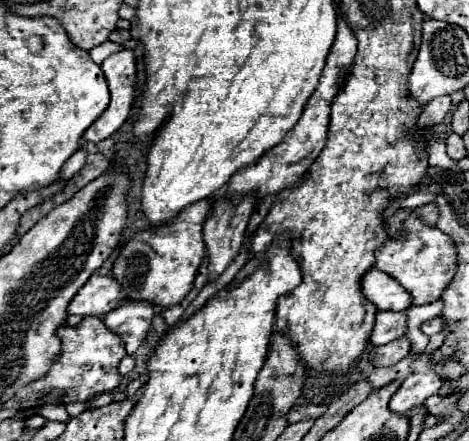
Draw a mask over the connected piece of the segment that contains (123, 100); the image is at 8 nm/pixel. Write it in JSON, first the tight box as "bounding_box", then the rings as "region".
{"bounding_box":[84,50,136,142],"region":[[[120,50],[104,60],[104,76],[110,88],[110,104],[102,116],[84,132],[86,142],[100,142],[114,134],[128,118],[134,100],[136,62],[132,50]]]}

